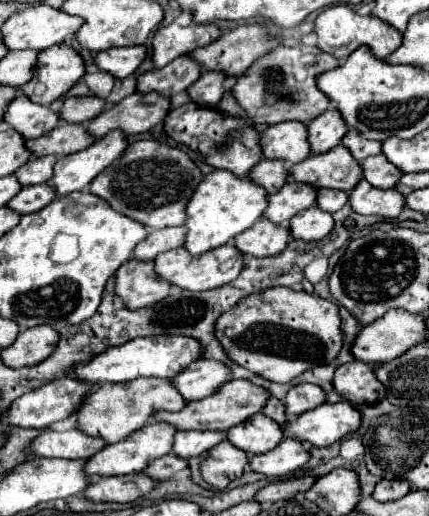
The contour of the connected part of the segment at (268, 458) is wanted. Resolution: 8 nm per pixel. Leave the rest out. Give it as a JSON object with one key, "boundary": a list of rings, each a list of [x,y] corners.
{"boundary":[[[287,438],[277,448],[265,454],[247,454],[247,458],[253,472],[265,476],[285,476],[293,470],[303,468],[303,464],[309,460],[309,450],[301,442]]]}

